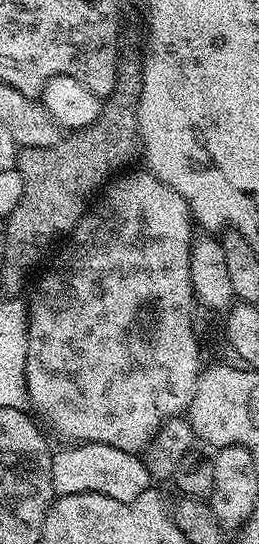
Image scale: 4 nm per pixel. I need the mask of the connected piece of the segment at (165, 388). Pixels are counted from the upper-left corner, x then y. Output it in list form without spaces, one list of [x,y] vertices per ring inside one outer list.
[[[136,169],[128,170],[126,173],[120,174],[118,177],[112,178],[106,184],[105,190],[94,200],[93,206],[80,217],[78,225],[75,230],[71,232],[69,238],[62,244],[63,252],[59,255],[59,260],[40,277],[30,288],[29,294],[25,299],[25,306],[27,308],[27,356],[25,357],[25,381],[27,382],[27,397],[30,406],[35,406],[34,414],[48,428],[52,427],[57,434],[63,438],[63,441],[70,441],[71,443],[104,443],[105,445],[113,445],[117,449],[125,449],[126,451],[134,451],[136,453],[142,452],[151,443],[151,438],[161,429],[161,425],[165,421],[182,416],[189,404],[193,393],[197,389],[197,381],[199,380],[199,372],[201,370],[201,350],[198,347],[197,341],[193,335],[193,325],[191,324],[191,315],[193,304],[196,302],[195,290],[191,287],[191,244],[193,242],[193,234],[191,235],[191,227],[193,228],[193,220],[191,217],[191,210],[187,204],[187,199],[182,191],[177,189],[169,189],[169,185],[165,181],[161,181],[157,175],[152,175],[150,170],[143,169],[143,171],[135,171]]]

